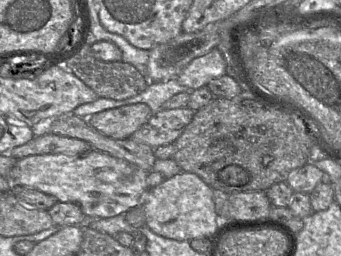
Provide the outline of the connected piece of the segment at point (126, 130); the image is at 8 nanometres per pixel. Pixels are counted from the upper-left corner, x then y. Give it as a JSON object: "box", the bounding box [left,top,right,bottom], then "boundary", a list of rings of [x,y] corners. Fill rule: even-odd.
{"box":[87,103,152,139],"boundary":[[[136,103],[107,109],[87,118],[89,125],[113,139],[127,139],[152,116],[150,107]]]}

